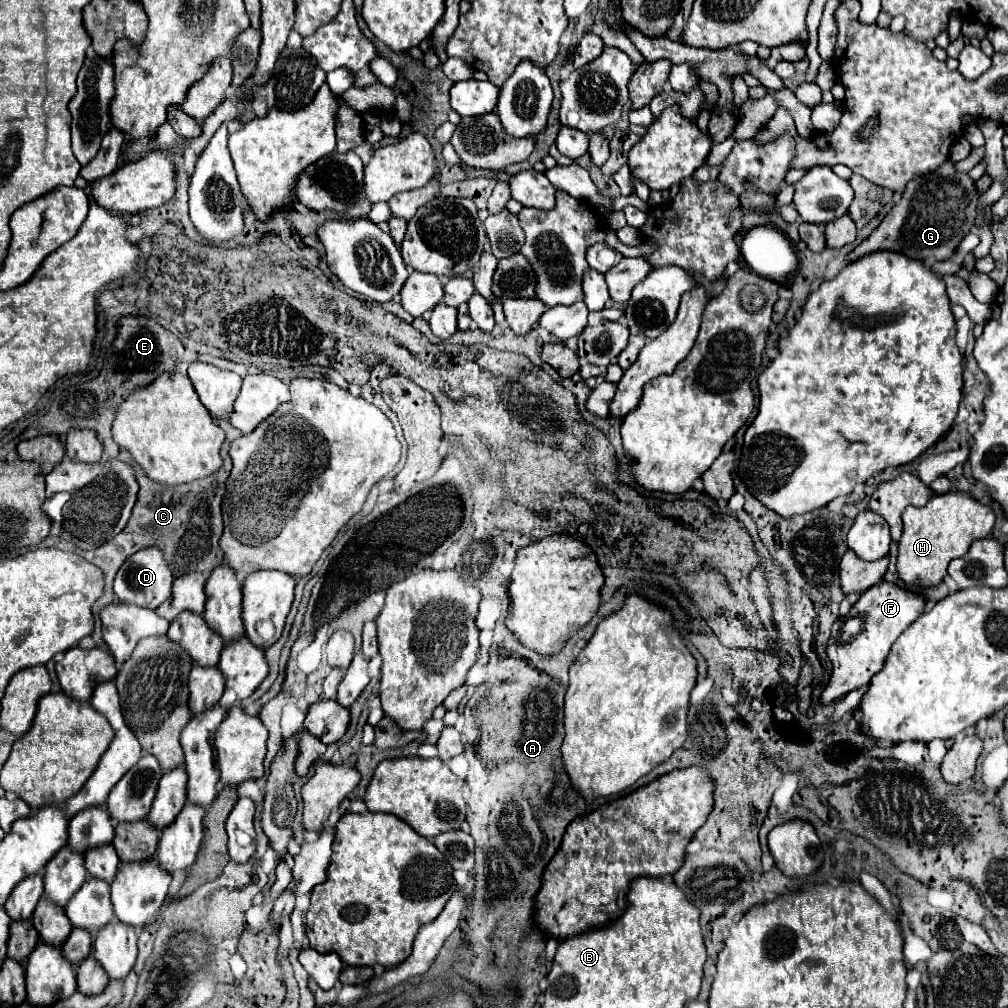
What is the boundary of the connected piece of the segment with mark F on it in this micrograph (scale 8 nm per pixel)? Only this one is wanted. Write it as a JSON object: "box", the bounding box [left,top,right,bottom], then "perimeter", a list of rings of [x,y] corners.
{"box":[818,580,926,704],"perimeter":[[[882,580],[882,582],[874,584],[872,588],[868,588],[866,592],[862,592],[860,600],[848,612],[848,618],[860,618],[864,622],[860,634],[854,636],[846,644],[830,644],[836,640],[844,618],[840,620],[840,624],[832,626],[832,634],[826,644],[826,654],[828,654],[828,660],[832,662],[832,674],[830,674],[830,680],[824,686],[822,694],[818,696],[818,702],[830,704],[848,692],[866,686],[870,682],[870,678],[882,670],[884,660],[888,658],[888,652],[890,652],[894,640],[904,632],[904,628],[908,628],[918,616],[922,616],[924,604],[926,602],[922,596],[902,590],[896,584],[886,582],[886,580]]]}

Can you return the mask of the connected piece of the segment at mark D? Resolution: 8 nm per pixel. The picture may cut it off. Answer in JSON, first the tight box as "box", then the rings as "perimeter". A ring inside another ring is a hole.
{"box":[114,546,174,610],"perimeter":[[[150,546],[150,548],[138,550],[120,566],[120,570],[114,578],[114,592],[116,592],[120,602],[132,602],[136,606],[146,606],[146,608],[154,610],[170,596],[172,582],[174,582],[172,570],[168,568],[160,548]]]}

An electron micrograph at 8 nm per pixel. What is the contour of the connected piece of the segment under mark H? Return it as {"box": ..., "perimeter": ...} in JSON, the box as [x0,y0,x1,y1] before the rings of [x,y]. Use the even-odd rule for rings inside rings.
{"box":[896,492,994,588],"perimeter":[[[948,492],[932,496],[926,506],[908,506],[902,514],[904,532],[898,542],[896,574],[904,584],[918,588],[938,588],[946,576],[950,560],[960,558],[968,552],[972,540],[986,538],[994,526],[992,508],[976,502],[966,492]]]}

